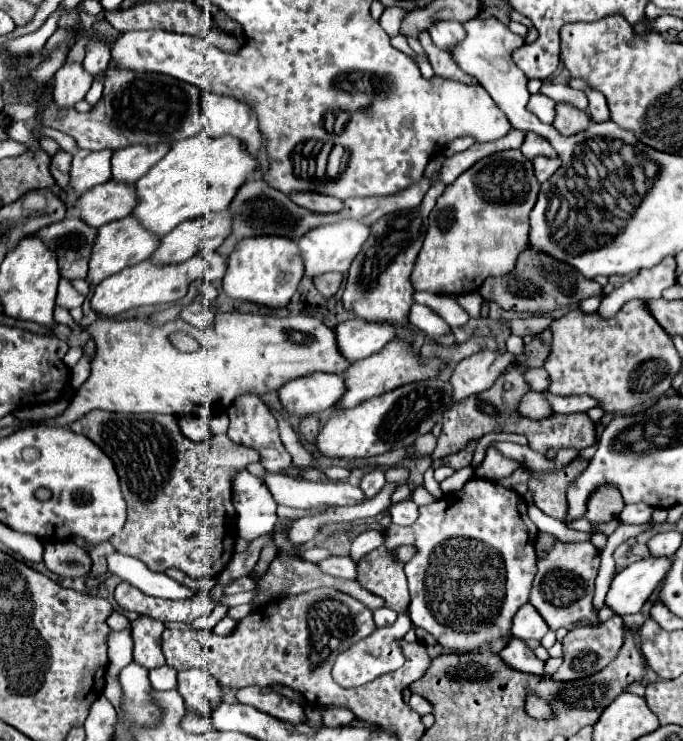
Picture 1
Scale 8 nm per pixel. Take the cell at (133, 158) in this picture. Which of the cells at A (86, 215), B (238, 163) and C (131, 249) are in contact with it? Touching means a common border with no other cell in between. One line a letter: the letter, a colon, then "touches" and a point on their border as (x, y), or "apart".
A: touches (121, 182)
B: touches (153, 166)
C: apart

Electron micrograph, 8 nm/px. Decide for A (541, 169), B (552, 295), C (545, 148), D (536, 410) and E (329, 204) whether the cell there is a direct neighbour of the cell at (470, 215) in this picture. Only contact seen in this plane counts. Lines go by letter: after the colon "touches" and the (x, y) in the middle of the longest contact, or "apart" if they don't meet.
A: touches (534, 173)
B: touches (506, 273)
C: touches (524, 154)
D: apart
E: apart

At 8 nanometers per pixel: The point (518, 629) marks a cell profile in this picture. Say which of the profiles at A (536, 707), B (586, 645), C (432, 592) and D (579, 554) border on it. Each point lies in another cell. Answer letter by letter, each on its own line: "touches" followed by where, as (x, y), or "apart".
A: apart
B: apart
C: touches (513, 616)
D: touches (540, 615)

